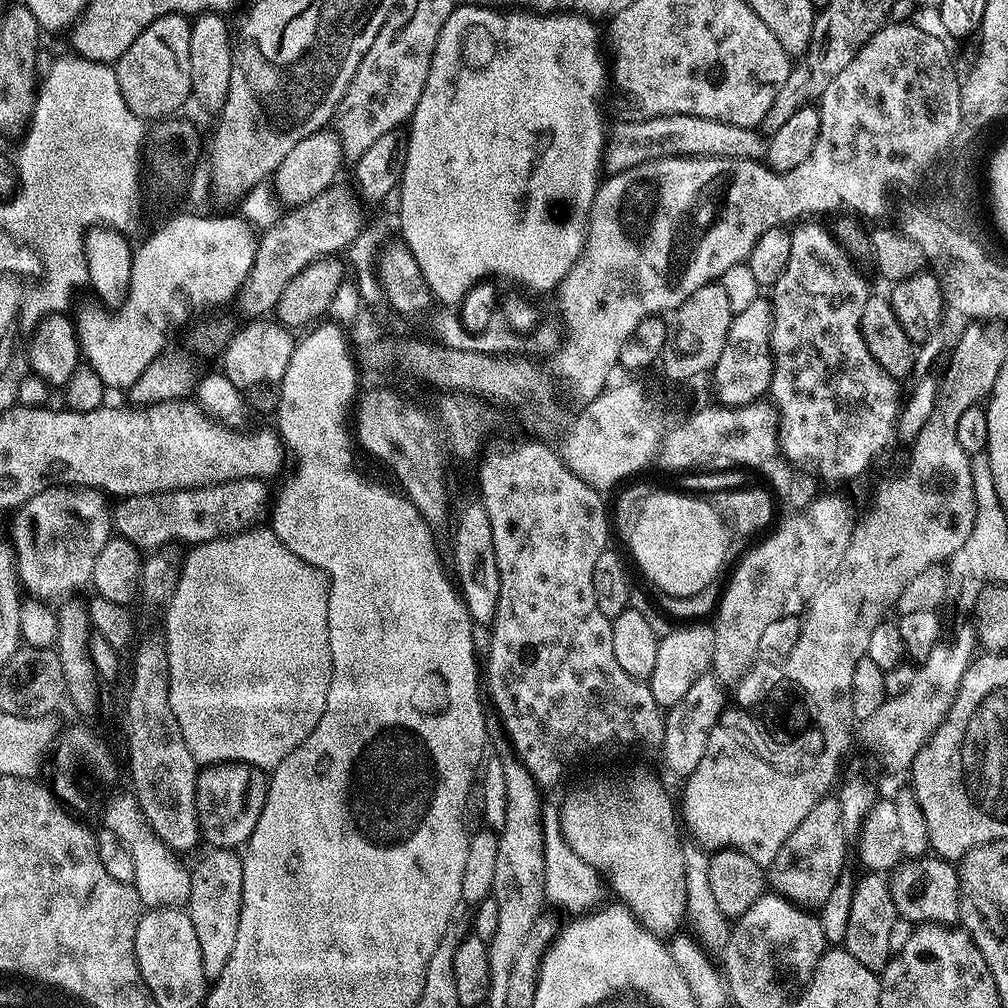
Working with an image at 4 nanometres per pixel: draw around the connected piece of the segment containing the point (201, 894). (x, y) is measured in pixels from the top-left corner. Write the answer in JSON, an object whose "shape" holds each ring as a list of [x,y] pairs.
{"shape":[[[231,848],[212,850],[209,853],[197,868],[191,869],[192,881],[186,911],[198,934],[205,978],[208,982],[214,982],[222,974],[226,962],[230,962],[230,953],[234,951],[234,942],[238,938],[244,858],[239,851]]]}

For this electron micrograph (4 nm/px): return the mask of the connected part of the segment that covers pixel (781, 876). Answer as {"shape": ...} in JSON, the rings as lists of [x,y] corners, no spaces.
{"shape":[[[839,799],[819,800],[814,810],[802,818],[802,826],[790,834],[778,858],[771,864],[771,891],[785,896],[805,910],[819,910],[830,898],[830,892],[846,870],[844,859],[848,856],[848,840],[850,836],[844,830],[844,815]]]}

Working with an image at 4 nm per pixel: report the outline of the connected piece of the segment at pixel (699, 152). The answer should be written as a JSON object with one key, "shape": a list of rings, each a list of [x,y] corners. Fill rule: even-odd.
{"shape":[[[682,114],[635,119],[611,129],[603,154],[605,173],[625,172],[660,156],[735,156],[760,162],[768,155],[767,139],[756,128]]]}

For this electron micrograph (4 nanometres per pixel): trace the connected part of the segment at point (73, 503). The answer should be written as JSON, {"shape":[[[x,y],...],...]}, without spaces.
{"shape":[[[43,488],[38,494],[34,494],[34,498],[15,509],[13,516],[16,517],[12,520],[10,545],[16,554],[17,574],[20,576],[23,591],[31,599],[43,602],[63,601],[76,594],[83,584],[87,585],[92,578],[94,558],[98,558],[102,546],[106,546],[114,532],[109,497],[103,492],[97,492],[95,488]]]}

